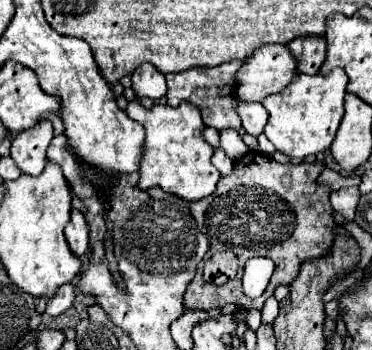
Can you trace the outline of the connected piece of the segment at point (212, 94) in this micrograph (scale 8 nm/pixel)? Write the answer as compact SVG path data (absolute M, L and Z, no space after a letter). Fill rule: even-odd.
M230 61L218 67L192 67L180 73L170 73L166 75L166 83L168 83L168 93L166 93L166 101L170 105L178 105L182 101L192 103L194 107L200 109L202 113L202 121L208 127L216 127L220 129L240 129L240 117L236 113L236 97L234 97L234 75L240 69L242 61Z

